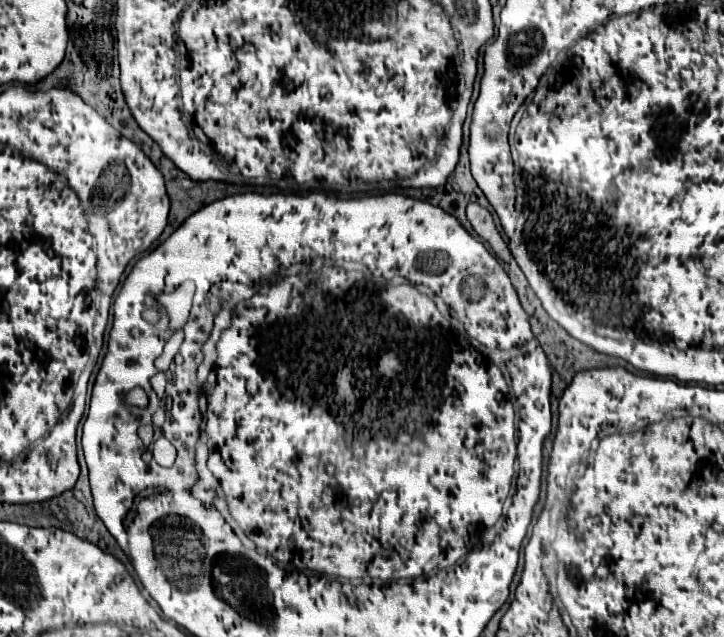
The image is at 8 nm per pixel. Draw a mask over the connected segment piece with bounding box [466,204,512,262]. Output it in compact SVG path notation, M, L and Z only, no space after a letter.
M468 204L466 214L468 214L468 220L470 220L474 232L476 232L482 240L486 240L486 242L492 246L496 258L498 258L498 260L504 260L504 262L510 262L510 260L512 260L512 254L510 254L506 242L502 240L502 236L498 234L490 212L484 210L484 208L478 206L478 204Z

